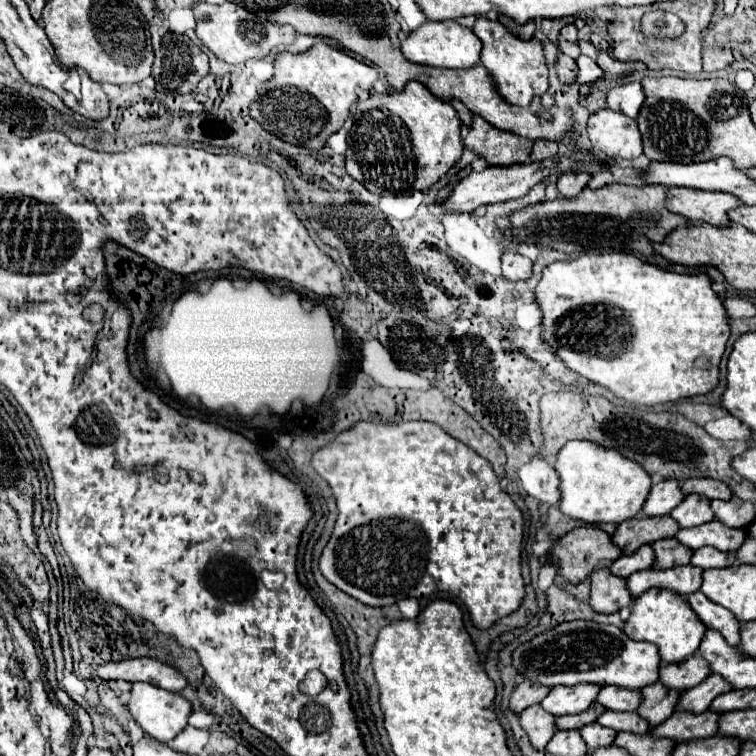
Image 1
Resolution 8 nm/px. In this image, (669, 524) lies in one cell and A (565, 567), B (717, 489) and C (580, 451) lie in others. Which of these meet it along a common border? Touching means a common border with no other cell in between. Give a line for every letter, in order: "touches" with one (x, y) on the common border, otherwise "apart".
A: touches (616, 545)
B: apart
C: touches (626, 519)

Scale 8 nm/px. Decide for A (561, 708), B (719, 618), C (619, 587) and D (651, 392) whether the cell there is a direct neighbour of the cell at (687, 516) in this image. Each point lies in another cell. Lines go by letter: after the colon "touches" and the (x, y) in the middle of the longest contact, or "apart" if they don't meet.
A: apart
B: apart
C: apart
D: apart

